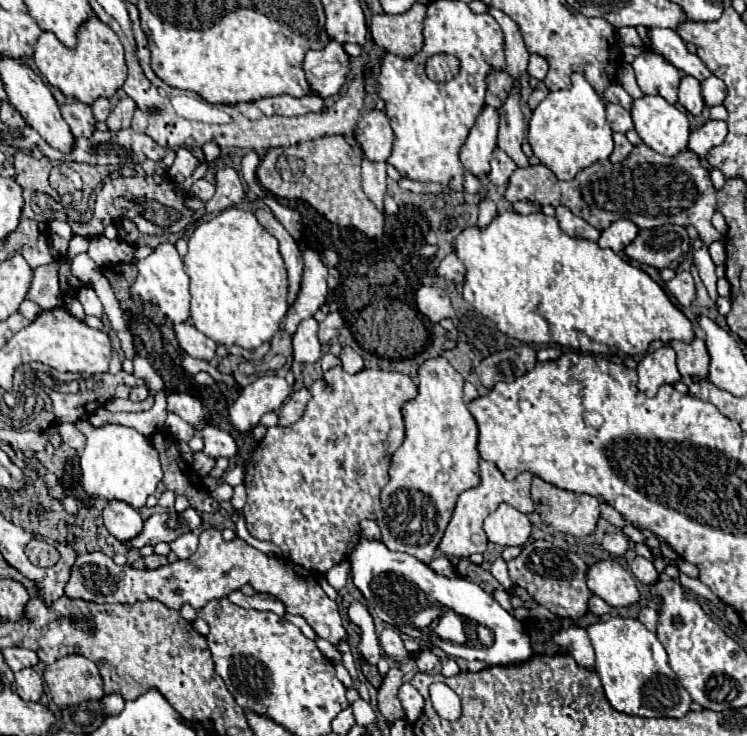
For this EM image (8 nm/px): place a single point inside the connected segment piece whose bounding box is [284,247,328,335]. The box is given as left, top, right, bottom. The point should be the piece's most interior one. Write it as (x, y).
(313, 290)

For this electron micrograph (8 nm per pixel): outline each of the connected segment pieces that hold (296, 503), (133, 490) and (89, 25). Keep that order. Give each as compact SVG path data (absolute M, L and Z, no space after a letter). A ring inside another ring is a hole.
M340 365L332 367L330 371L326 371L322 375L322 379L314 381L314 385L310 387L312 397L308 401L306 413L300 421L296 421L290 427L276 427L276 431L272 431L272 427L268 429L266 437L260 441L258 449L254 451L252 459L246 465L246 475L244 475L244 485L246 485L246 493L248 493L248 501L244 507L244 515L246 515L246 527L250 531L252 537L260 539L260 541L270 541L274 545L278 545L284 553L284 557L296 565L306 567L308 571L318 571L318 573L326 573L328 569L332 569L336 563L344 561L350 557L352 549L356 547L356 543L360 541L360 521L362 519L376 519L376 511L380 509L380 491L382 487L388 483L388 465L392 455L396 453L396 449L402 445L404 441L404 423L402 423L402 415L400 415L400 407L414 399L416 385L414 381L404 375L404 373L396 373L396 371L382 371L382 369L362 369L358 373L346 373Z
M78 419L74 425L86 437L86 447L80 455L84 491L90 497L100 497L106 501L110 499L126 501L134 509L144 507L146 499L154 493L156 485L162 481L160 455L154 449L152 441L132 427L106 425L96 429L86 419Z
M92 15L80 25L76 37L76 47L68 49L56 39L54 33L44 31L34 47L36 67L52 87L58 87L70 99L78 99L86 105L92 105L98 97L112 97L126 79L124 49L118 35L104 21Z

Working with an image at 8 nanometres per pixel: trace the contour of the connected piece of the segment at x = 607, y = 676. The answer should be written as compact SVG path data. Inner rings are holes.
M612 617L588 627L588 637L596 651L596 673L600 675L604 695L610 705L626 715L638 717L674 717L680 719L690 711L690 695L668 667L668 655L658 637L638 619Z

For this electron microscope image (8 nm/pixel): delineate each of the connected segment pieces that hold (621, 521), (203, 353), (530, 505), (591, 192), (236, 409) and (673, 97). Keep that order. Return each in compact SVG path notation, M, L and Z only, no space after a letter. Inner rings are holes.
M602 503L602 517L604 519L608 519L612 525L616 525L616 527L626 527L626 525L632 525L632 523L628 523L614 507L610 507L610 505L606 505L606 503Z
M190 321L174 325L174 335L176 335L180 347L188 355L192 355L196 359L212 359L214 357L216 343L210 337L206 337L204 333L200 333Z
M480 461L480 483L476 487L472 487L470 491L464 491L458 497L454 515L452 515L448 527L446 527L440 549L446 555L452 555L452 557L470 557L472 553L484 553L486 545L488 545L488 539L486 539L486 533L482 529L482 521L490 513L494 513L500 503L508 501L508 505L516 507L518 511L522 511L526 515L536 513L536 505L530 497L530 479L532 479L532 473L526 471L526 473L520 473L514 481L506 481L504 475L498 471L498 467L494 463Z
M640 143L632 149L622 165L612 165L606 161L596 161L588 169L580 171L572 181L560 181L548 167L536 165L526 169L516 169L510 177L506 199L520 201L530 199L542 205L566 205L574 215L586 219L598 229L606 229L610 223L618 219L628 219L636 223L640 229L654 229L666 223L674 225L694 225L698 229L703 246L693 253L694 265L698 269L702 283L706 285L712 301L718 299L716 265L712 261L708 247L714 241L722 241L724 235L714 229L710 217L716 209L716 195L710 181L708 169L700 163L700 159L692 151L682 151L674 157L660 155L652 151L648 145Z
M274 373L258 377L254 383L240 389L238 399L230 407L230 423L238 431L250 431L258 425L262 415L278 411L292 391L294 387L284 377Z
M642 49L642 53L634 59L632 67L642 93L660 95L672 105L678 101L680 71L664 61L664 57L656 55L650 49Z

